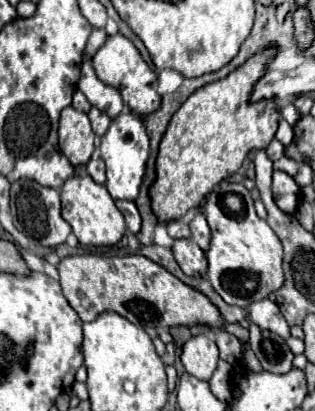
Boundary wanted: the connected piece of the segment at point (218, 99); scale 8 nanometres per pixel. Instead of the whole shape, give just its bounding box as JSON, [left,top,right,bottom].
[148,49,278,223]

